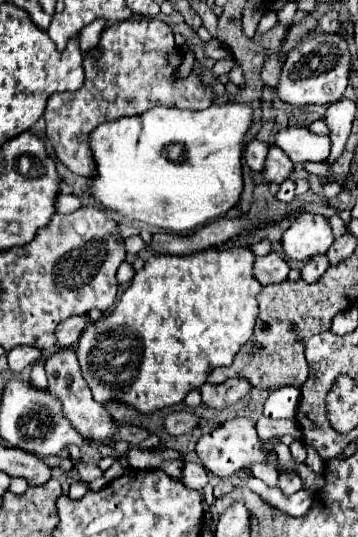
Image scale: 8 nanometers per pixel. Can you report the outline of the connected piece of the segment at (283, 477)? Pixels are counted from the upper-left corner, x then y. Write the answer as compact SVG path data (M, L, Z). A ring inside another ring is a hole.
M281 473L279 475L279 485L277 485L285 495L293 495L303 487L303 481L299 479L299 475L293 473Z

